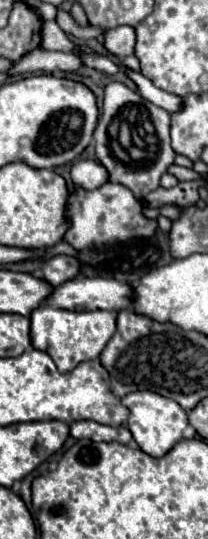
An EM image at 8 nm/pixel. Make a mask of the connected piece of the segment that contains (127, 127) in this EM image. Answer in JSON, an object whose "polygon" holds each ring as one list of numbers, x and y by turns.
{"polygon":[[110,82,106,86,104,108,94,132,94,142,96,158,110,172,110,182,128,186,136,198,144,198,148,192,160,186,160,176,176,156,170,146,168,112,154,106,122,82]]}

